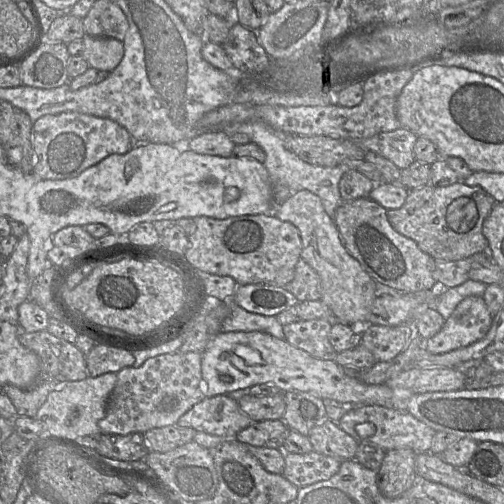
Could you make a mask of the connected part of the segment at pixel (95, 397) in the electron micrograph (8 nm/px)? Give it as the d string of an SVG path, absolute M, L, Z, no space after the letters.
M108 372L80 381L69 381L54 388L39 408L35 419L44 426L49 437L76 439L88 435L101 435L98 421L106 413L107 403L117 381L117 373Z

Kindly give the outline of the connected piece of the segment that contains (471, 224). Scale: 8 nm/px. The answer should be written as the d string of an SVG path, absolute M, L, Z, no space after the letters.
M463 181L449 186L435 186L431 183L409 190L402 207L387 210L387 218L400 234L416 242L418 247L434 260L457 261L488 251L488 241L483 234L483 223L496 204L495 199L480 186L469 186Z

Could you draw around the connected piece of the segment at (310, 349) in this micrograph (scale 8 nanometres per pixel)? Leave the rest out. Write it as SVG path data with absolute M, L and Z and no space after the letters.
M313 319L283 326L284 339L292 346L322 360L336 360L337 352L329 342L333 321Z

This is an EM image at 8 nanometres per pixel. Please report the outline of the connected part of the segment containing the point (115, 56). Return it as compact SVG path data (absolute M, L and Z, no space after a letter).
M85 34L82 56L90 67L111 73L123 59L124 44L123 41L112 37Z

